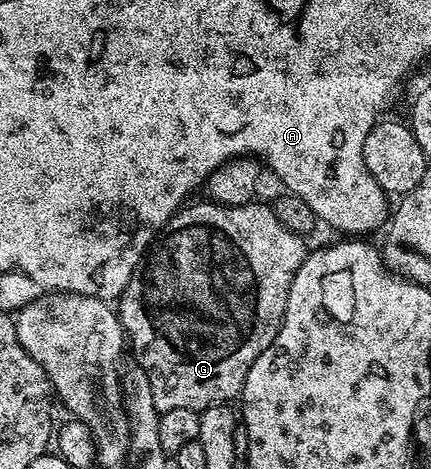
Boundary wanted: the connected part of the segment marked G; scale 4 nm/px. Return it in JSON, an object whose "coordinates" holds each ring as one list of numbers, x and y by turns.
{"coordinates":[[201,200,193,206,187,205,178,211,165,230,158,235,150,244,150,249,142,255,142,261,139,262,134,270,134,275,128,280,124,288,122,297,117,303,116,310,120,315,120,321,125,334,134,345,134,354,137,365,141,366,143,372,148,376,148,384,152,388,152,400,154,407,159,414,172,412,172,408,192,408,199,412,207,410,210,406,221,406,230,404,241,395,244,388,244,380,256,364,256,356,276,340,278,330,282,326,282,317,286,315,286,301,292,288,292,280,296,276,298,269,304,264,308,247,307,239,303,235,292,232,280,224,280,220,274,214,269,205,261,206,258,200,255,200,244,206,220,206,216,202]]}

